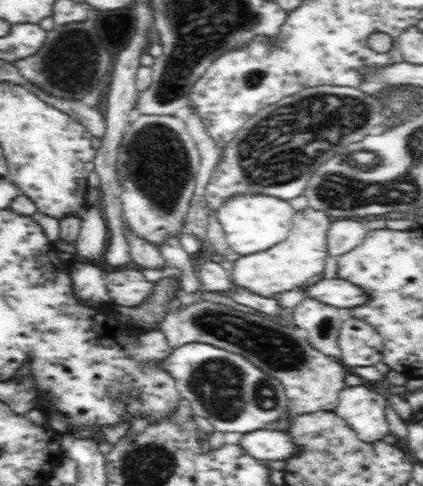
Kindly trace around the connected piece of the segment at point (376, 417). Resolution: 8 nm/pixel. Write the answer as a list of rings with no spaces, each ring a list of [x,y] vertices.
[[[364,385],[347,386],[340,391],[340,399],[335,414],[347,421],[365,443],[382,440],[390,432],[384,409],[388,405],[386,397]]]

